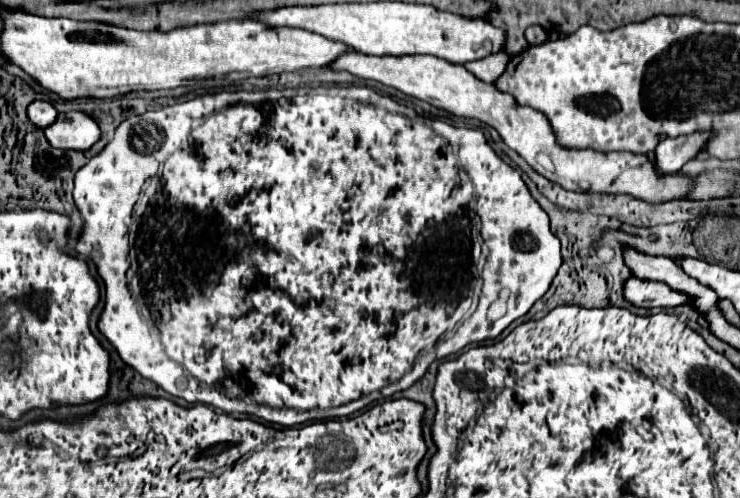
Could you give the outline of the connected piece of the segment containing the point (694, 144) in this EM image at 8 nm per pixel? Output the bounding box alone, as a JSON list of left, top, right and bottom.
[656,132,712,174]

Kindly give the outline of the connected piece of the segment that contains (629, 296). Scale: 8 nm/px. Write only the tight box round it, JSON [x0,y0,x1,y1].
[624,276,690,308]

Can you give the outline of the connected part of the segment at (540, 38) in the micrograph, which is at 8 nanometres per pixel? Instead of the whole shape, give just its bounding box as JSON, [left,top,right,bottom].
[526,24,548,46]

